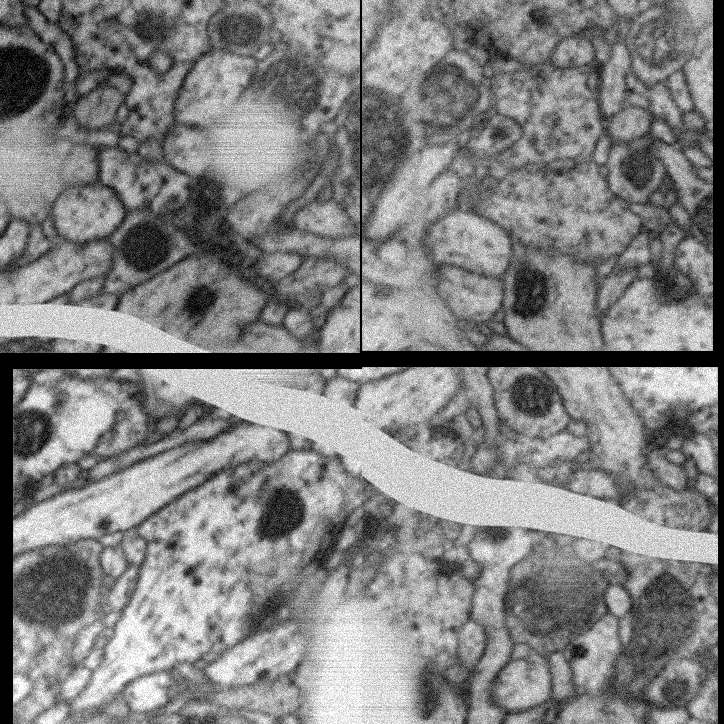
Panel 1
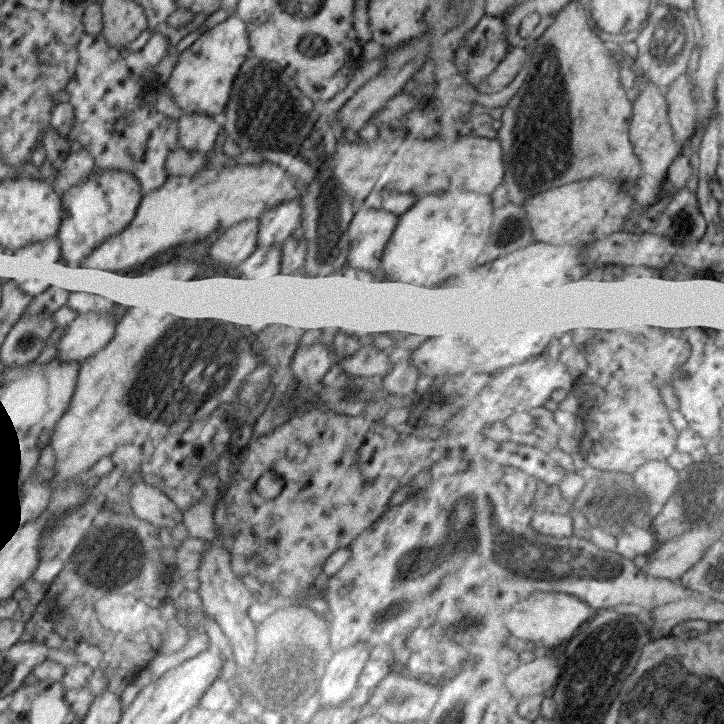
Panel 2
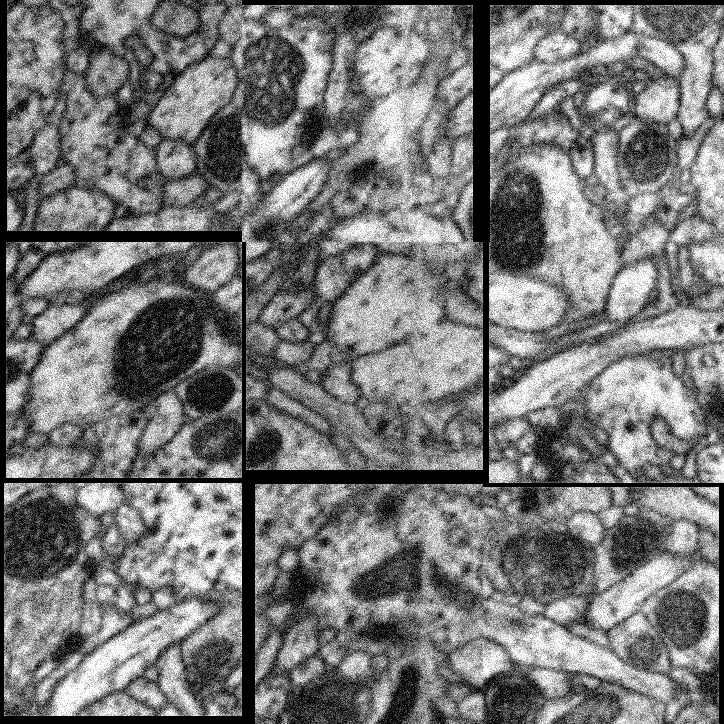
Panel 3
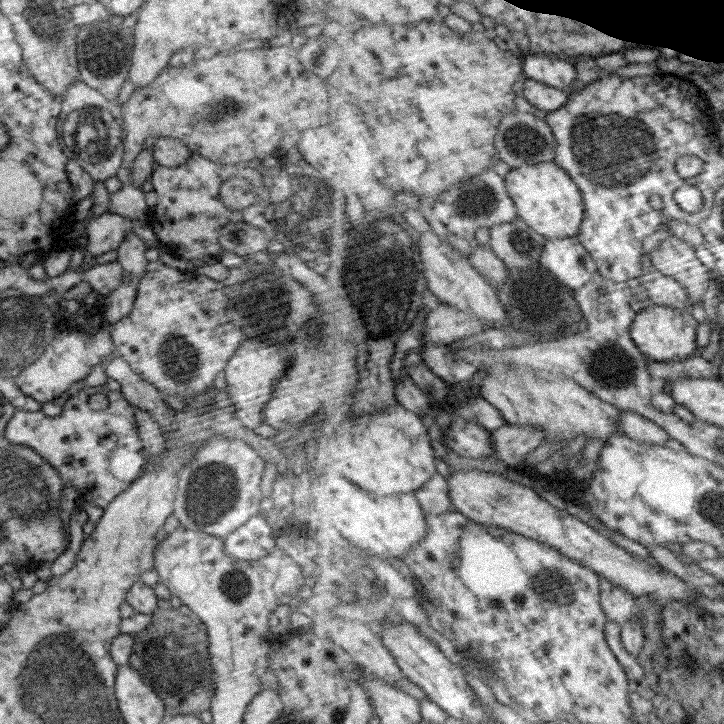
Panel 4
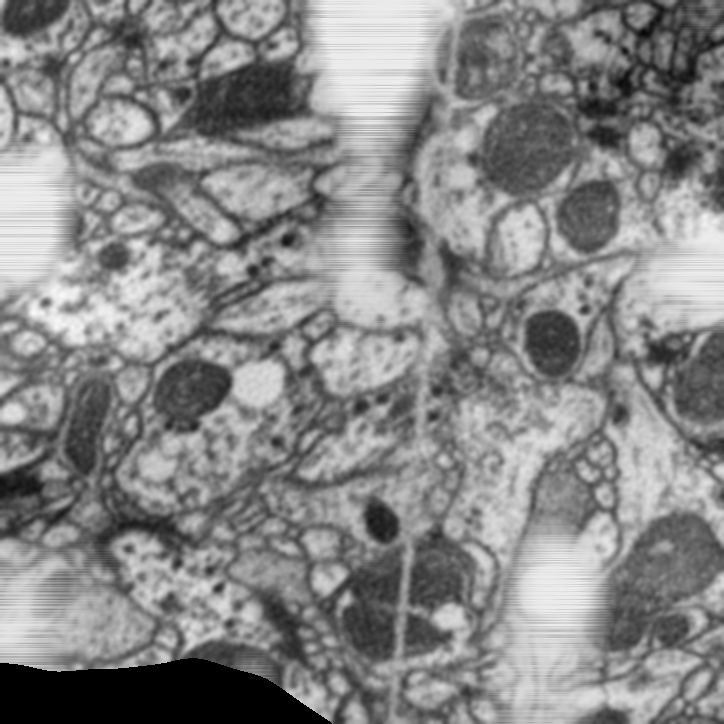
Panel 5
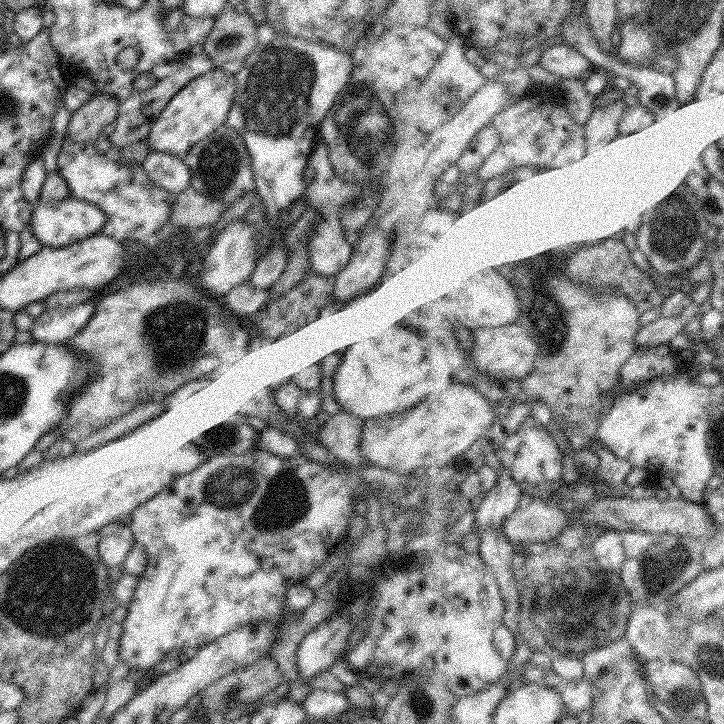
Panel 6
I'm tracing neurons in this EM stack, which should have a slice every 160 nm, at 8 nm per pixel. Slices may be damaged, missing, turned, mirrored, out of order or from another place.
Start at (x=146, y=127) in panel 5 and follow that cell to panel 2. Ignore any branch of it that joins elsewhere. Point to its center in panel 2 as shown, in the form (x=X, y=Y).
(x=104, y=204)

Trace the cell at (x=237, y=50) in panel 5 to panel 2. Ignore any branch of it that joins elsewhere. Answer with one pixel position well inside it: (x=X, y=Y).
(x=198, y=132)

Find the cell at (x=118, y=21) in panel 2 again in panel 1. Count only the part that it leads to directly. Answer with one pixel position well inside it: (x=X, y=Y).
(x=97, y=110)

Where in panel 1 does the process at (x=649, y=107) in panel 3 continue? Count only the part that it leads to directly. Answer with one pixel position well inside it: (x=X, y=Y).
(x=632, y=125)

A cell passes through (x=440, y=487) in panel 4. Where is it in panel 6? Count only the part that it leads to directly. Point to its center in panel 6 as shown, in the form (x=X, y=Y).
(x=340, y=434)

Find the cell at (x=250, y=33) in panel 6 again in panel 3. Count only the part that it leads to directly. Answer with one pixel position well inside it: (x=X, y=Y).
(x=235, y=23)

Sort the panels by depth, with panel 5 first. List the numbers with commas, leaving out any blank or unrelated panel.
5, 4, 1, 6, 3, 2

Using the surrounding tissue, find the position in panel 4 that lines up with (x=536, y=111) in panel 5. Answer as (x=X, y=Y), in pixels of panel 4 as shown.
(x=247, y=261)

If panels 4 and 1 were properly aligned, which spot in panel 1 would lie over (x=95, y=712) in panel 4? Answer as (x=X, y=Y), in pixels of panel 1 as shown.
(x=637, y=645)

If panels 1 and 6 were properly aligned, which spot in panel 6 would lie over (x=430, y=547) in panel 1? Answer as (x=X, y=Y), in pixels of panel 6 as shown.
(x=459, y=549)

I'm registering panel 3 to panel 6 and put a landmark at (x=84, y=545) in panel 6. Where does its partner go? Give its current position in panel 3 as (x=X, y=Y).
(x=69, y=494)

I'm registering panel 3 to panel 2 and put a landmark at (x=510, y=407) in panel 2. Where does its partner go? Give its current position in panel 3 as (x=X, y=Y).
(x=454, y=439)

